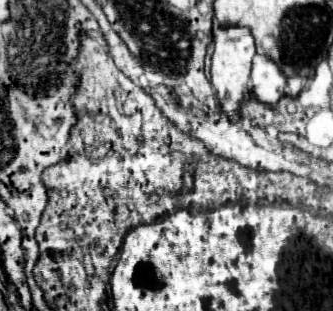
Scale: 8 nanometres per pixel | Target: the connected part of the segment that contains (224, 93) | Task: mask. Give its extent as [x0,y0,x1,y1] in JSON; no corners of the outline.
[211,27,255,123]

